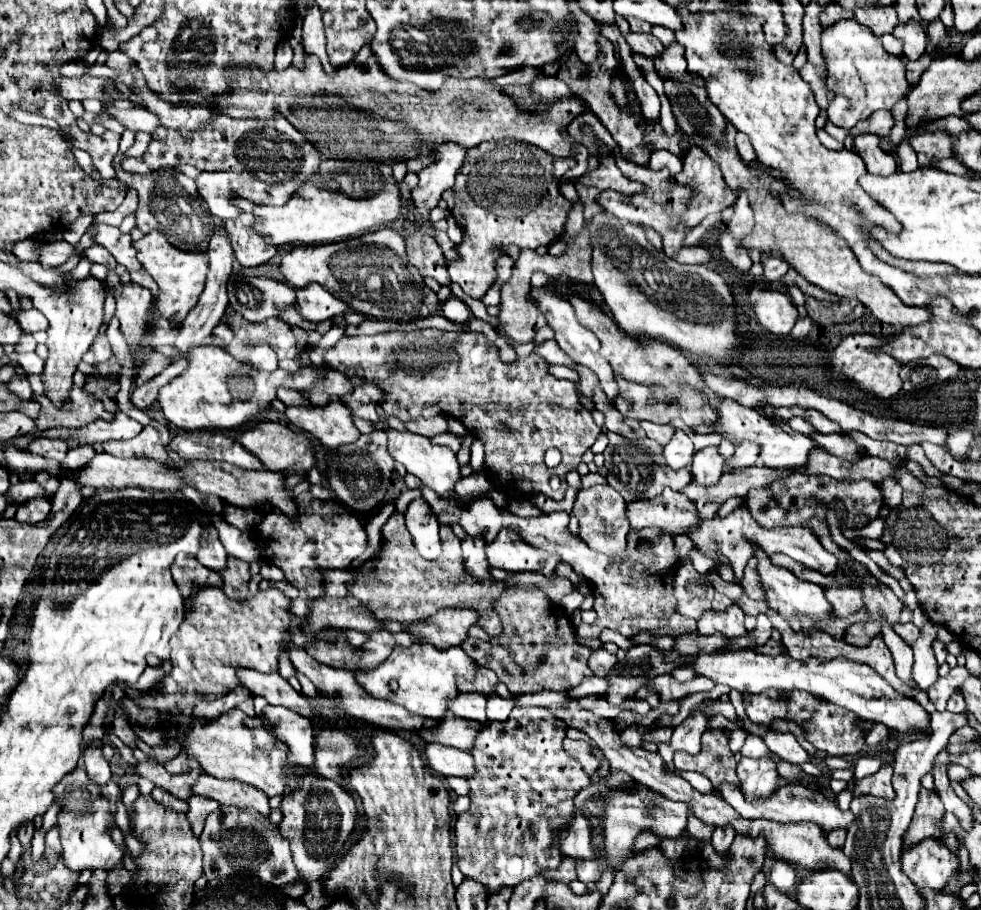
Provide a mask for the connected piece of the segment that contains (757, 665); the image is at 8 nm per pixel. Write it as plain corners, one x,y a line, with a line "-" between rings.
736,650
736,652
714,652
714,654
700,654
698,658
688,658
692,668
712,678
716,684
726,684
738,692
764,692
770,688
776,690
806,690
814,696
820,696
826,702
852,710
856,716
868,722
882,722
890,730
904,734
906,738
914,740
926,736
930,728
928,712
912,698
896,692
884,678
880,678
870,666
858,664
852,660
836,658
832,662
820,662
818,658
794,660
790,654
780,656
764,656
754,650

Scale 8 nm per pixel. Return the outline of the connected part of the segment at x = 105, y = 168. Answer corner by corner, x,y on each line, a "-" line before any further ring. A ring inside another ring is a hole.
110,130
105,131
101,136
84,134
84,132
76,132
76,134
80,134
76,138
78,148
90,154
92,164
98,168
102,178
116,178
116,172
112,168
112,158
118,152
120,134

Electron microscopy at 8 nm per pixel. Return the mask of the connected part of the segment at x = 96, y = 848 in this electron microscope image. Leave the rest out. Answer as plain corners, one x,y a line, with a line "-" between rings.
106,782
104,786
92,786
90,788
90,804
92,810
86,814
74,814
66,808
59,806
58,818
56,826
60,832
60,840
62,840
62,858
64,858
64,866
68,866
74,872
82,872
82,870
112,870
116,868
122,858
124,858
124,848
116,846
112,836
110,836
110,828
114,826
114,812
116,812
116,800
120,796
120,788
114,782

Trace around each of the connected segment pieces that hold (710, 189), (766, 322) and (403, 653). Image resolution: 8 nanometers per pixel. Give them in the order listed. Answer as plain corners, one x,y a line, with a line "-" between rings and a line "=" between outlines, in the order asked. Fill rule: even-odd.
691,146
683,158
683,170
674,177
674,182
679,185
692,185
692,198
688,202
688,208
684,212
684,216
672,216
670,218
670,228
676,228
678,224
684,224
686,228
694,228
698,226
708,214
716,214
722,212
724,208
728,208
736,202
736,196
732,194
732,190
726,186
726,182
722,176
718,165
697,146
=
752,290
750,292
750,306
758,322
776,336
788,336
792,326
798,320
798,310
792,300
782,292
770,290
=
412,644
410,648
394,648
394,652
370,672
356,670
356,682
360,682
360,686
364,686
374,698
390,700
424,718
440,718
448,710
448,702
458,696
458,674
466,680
474,680
476,674
476,662
466,656
460,646
438,650
432,644
-
390,680
398,682
396,692
390,690

